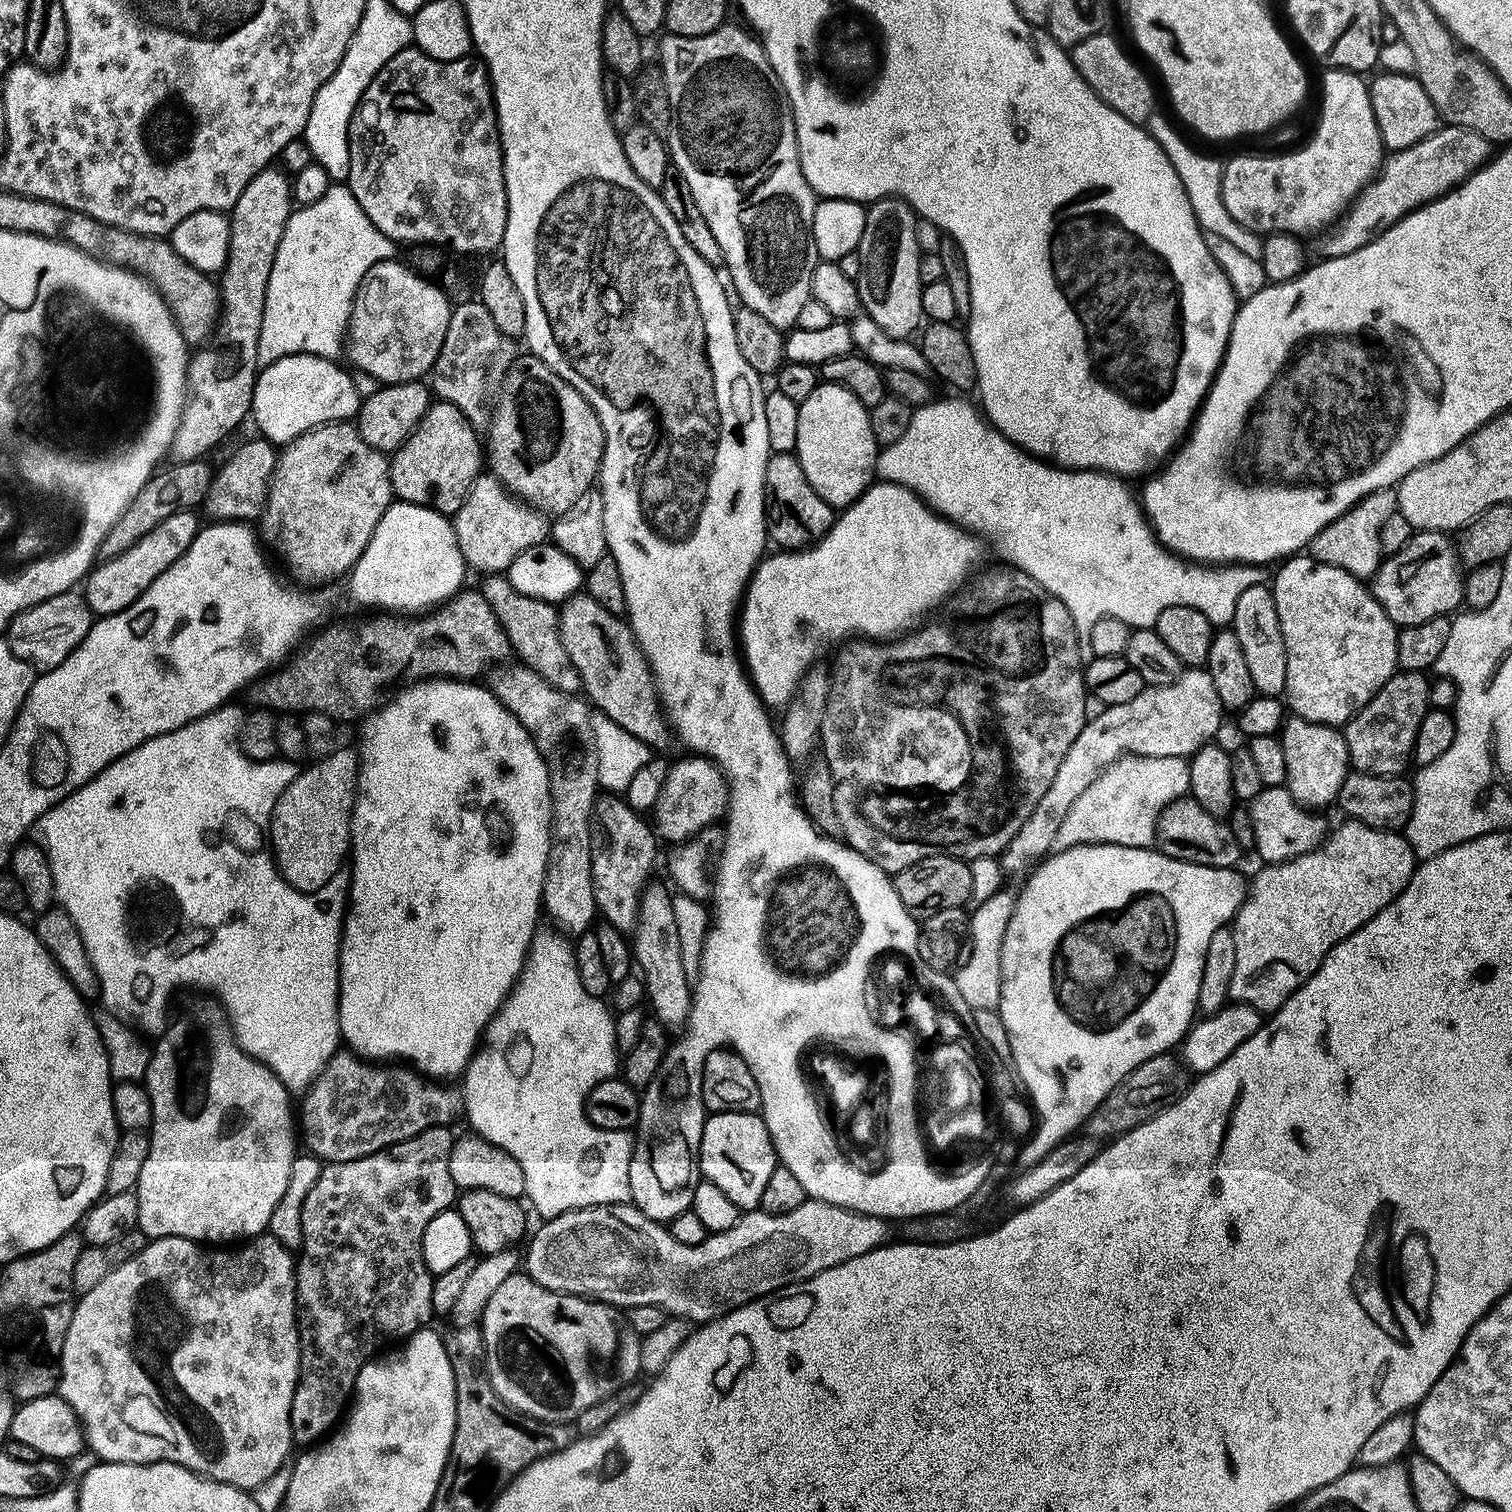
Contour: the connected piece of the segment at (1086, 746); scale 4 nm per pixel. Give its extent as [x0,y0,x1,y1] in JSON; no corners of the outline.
[1040,666,1226,810]

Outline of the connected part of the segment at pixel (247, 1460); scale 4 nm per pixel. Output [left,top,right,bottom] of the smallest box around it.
[58,1234,300,1490]

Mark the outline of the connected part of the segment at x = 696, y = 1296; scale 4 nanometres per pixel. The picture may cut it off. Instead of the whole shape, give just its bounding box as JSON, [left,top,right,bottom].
[624,1198,889,1322]

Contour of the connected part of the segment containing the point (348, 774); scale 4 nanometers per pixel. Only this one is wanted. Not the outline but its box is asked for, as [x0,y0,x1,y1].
[270,746,360,894]

